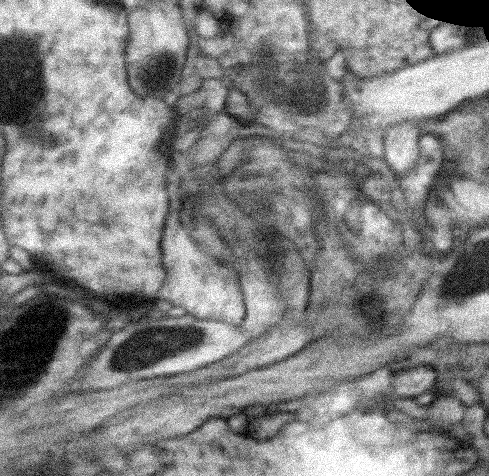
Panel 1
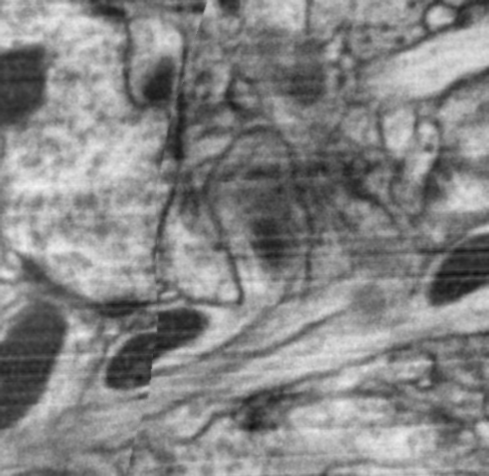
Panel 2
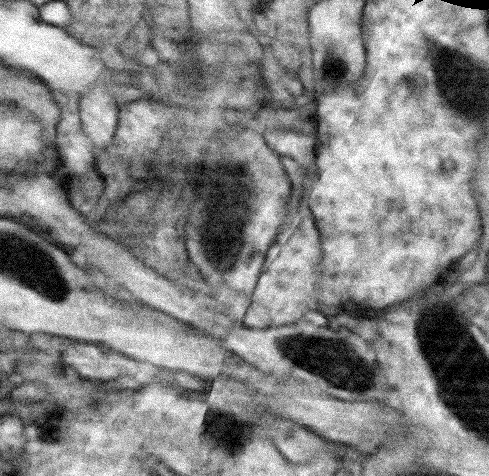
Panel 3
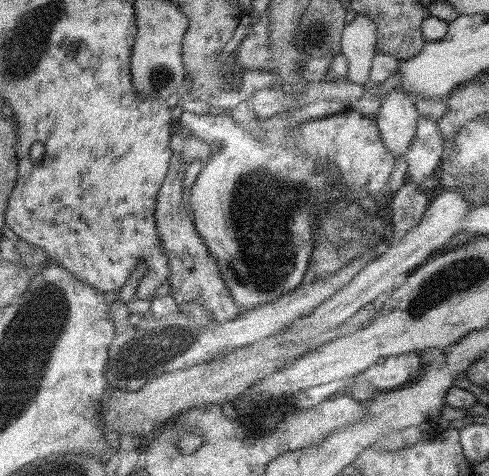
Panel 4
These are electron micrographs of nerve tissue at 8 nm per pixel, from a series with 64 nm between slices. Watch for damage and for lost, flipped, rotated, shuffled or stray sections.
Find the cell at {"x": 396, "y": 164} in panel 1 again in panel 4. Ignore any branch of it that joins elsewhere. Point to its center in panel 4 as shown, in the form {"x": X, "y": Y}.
{"x": 400, "y": 123}

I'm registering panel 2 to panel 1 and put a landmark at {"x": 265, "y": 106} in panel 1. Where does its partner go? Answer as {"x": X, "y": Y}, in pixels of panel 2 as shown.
{"x": 267, "y": 95}

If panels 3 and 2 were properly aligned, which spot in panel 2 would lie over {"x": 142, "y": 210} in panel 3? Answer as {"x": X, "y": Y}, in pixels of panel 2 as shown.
{"x": 354, "y": 213}

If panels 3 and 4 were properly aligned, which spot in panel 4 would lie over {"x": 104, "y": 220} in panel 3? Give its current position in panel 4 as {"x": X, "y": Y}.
{"x": 383, "y": 241}

